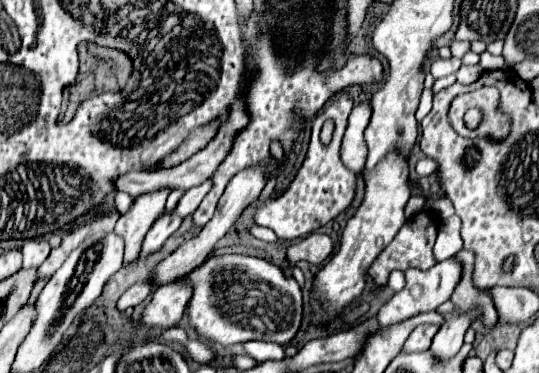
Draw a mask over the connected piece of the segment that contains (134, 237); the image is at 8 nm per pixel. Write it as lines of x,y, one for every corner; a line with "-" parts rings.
162,188
156,192
148,192
144,196
138,196
138,198
134,198
130,210
124,216
120,216
114,230
126,242
124,264
130,264
132,260
138,258
144,236
148,234
150,226
156,222
160,212
164,212
168,194
170,194
170,188

